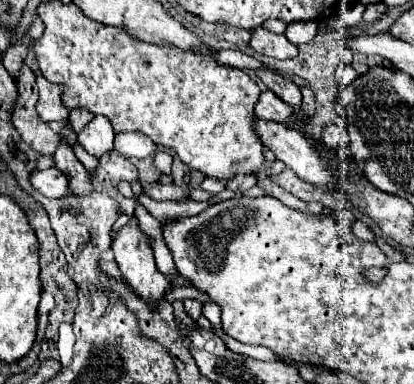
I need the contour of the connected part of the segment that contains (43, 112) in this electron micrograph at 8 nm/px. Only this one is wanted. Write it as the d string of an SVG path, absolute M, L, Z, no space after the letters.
M37 75L37 85L39 85L39 101L37 101L37 115L41 121L51 123L51 121L65 121L69 113L61 105L61 85L55 85L47 81L43 75Z

